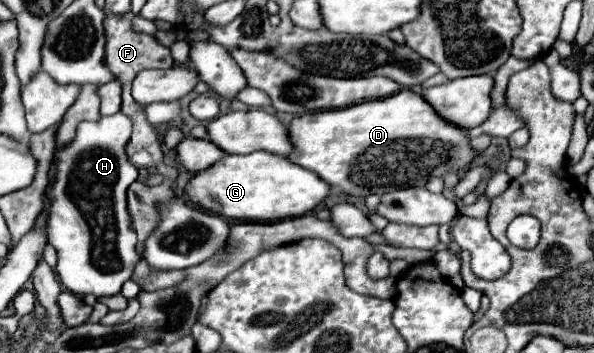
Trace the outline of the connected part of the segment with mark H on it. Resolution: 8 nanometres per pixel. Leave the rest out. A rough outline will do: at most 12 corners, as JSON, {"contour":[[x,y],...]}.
{"contour":[[132,121],[56,151],[48,243],[68,291],[118,295],[140,259]]}

